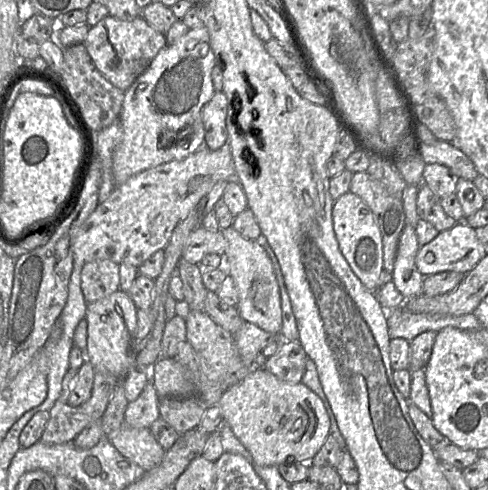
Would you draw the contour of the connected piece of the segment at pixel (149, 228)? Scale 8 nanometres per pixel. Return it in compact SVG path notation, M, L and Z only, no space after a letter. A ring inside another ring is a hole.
M229 139L216 151L203 146L182 160L173 160L132 176L126 183L117 186L104 202L99 203L78 230L73 246L74 258L85 263L111 260L117 264L140 267L155 252L164 250L179 222L183 221L190 211L196 208L199 200L221 180L238 183Z

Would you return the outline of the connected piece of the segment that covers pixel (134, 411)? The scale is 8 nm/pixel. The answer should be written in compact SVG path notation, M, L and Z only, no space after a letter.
M150 380L139 397L128 403L124 423L130 427L149 429L159 417L159 396Z

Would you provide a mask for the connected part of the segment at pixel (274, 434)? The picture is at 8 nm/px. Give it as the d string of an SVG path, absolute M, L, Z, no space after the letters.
M255 367L243 380L221 396L217 405L223 423L228 425L252 456L252 465L279 466L287 462L308 463L330 433L330 419L323 402L303 383L291 384L278 379L262 367Z

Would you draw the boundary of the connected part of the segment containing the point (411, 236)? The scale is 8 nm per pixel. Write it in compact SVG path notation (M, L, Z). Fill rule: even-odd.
M405 225L398 241L392 281L406 299L422 294L425 276L417 270L415 264L419 248L415 227Z

